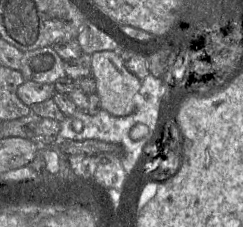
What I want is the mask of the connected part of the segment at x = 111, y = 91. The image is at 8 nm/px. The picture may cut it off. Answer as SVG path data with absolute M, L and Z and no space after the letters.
M99 51L91 57L91 75L96 81L96 94L100 98L101 109L114 116L132 114L135 111L135 95L142 81L124 66L119 51Z

